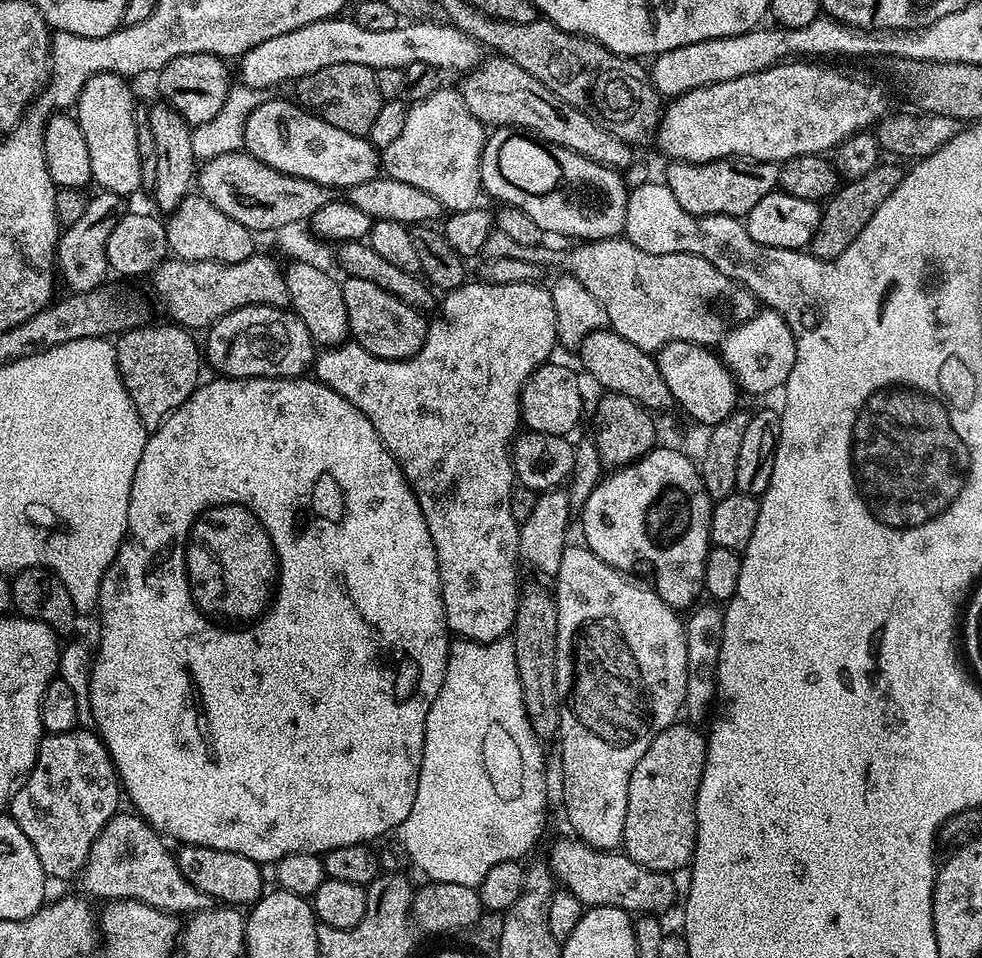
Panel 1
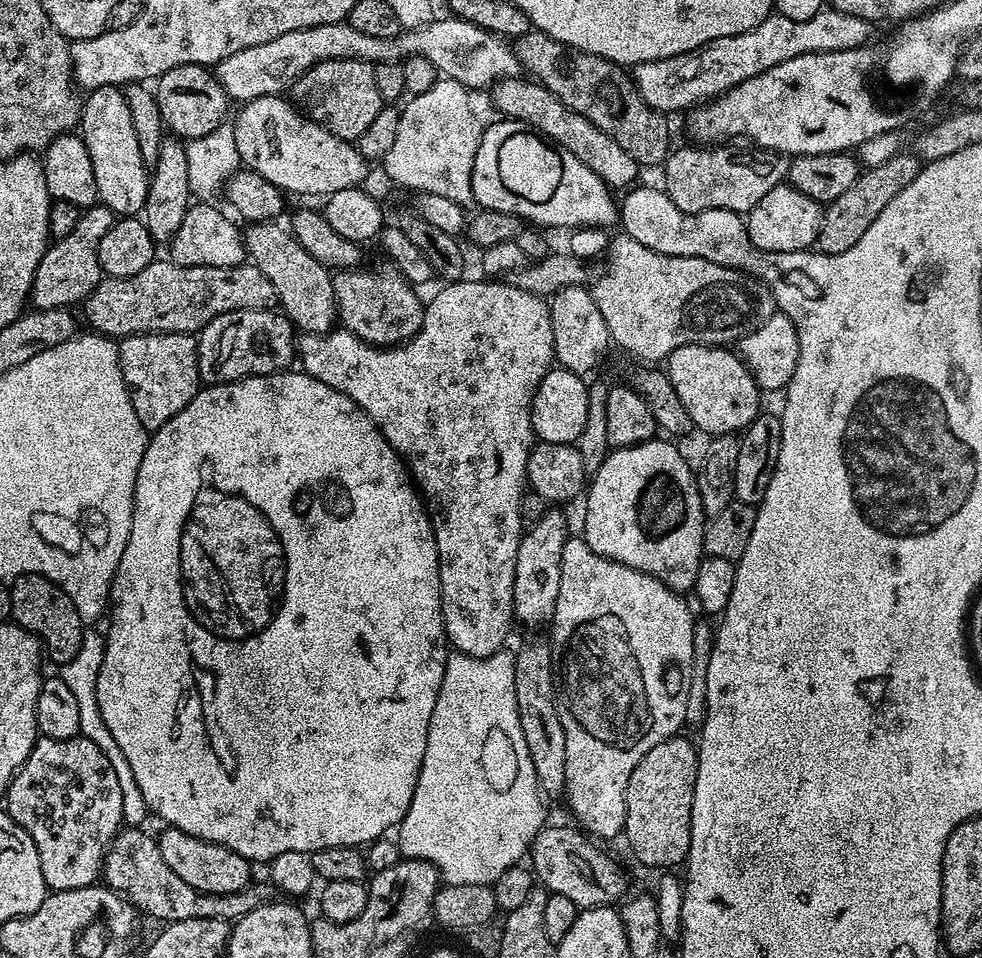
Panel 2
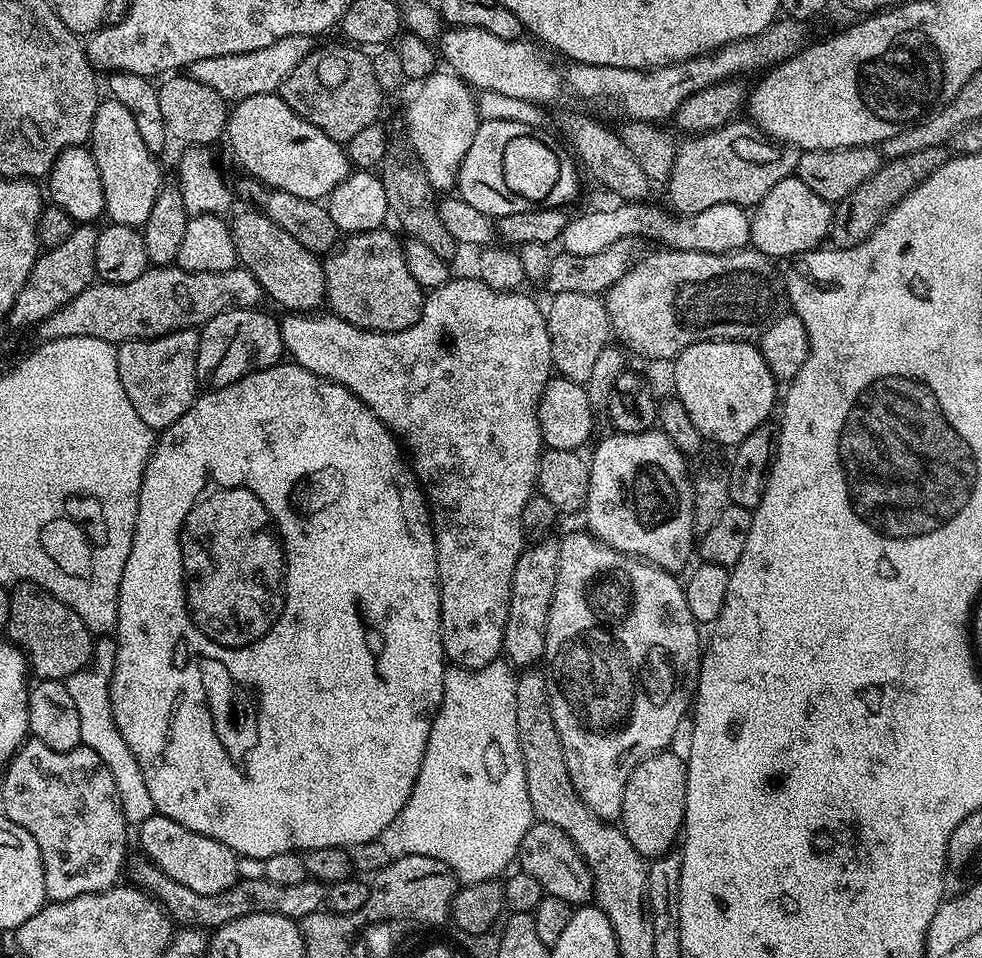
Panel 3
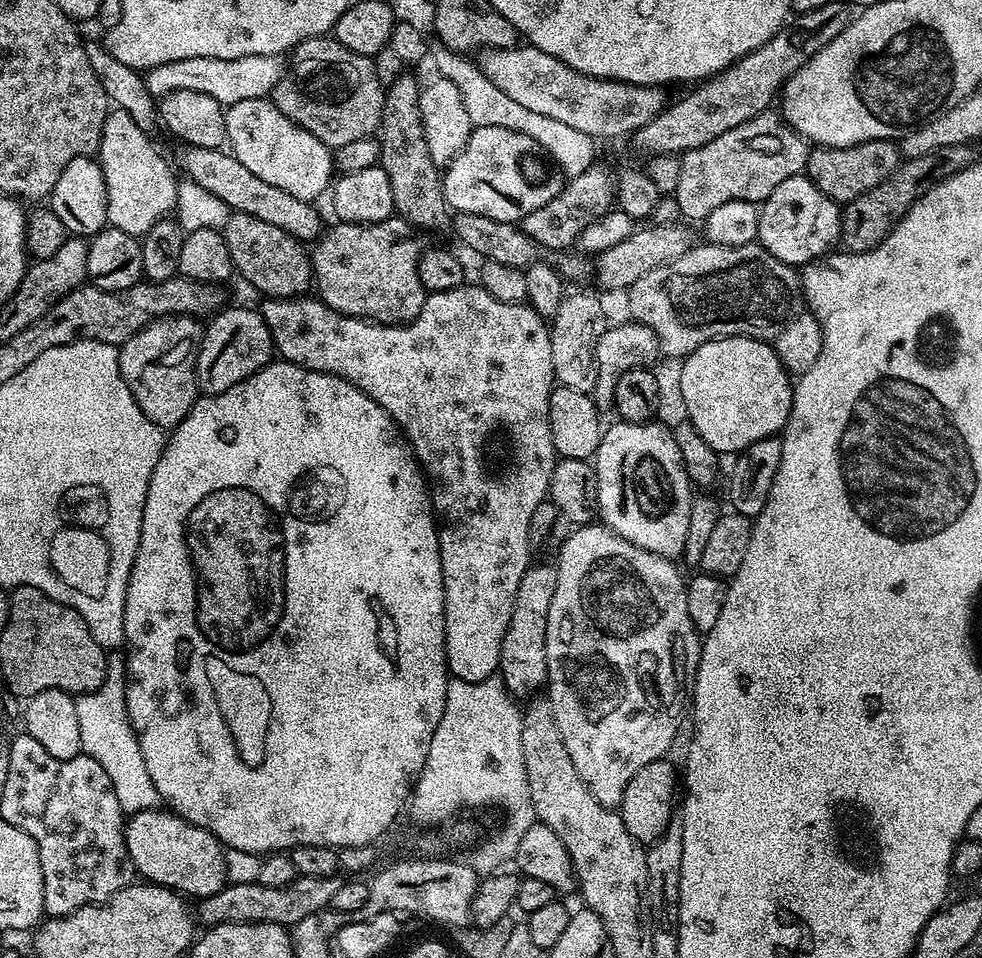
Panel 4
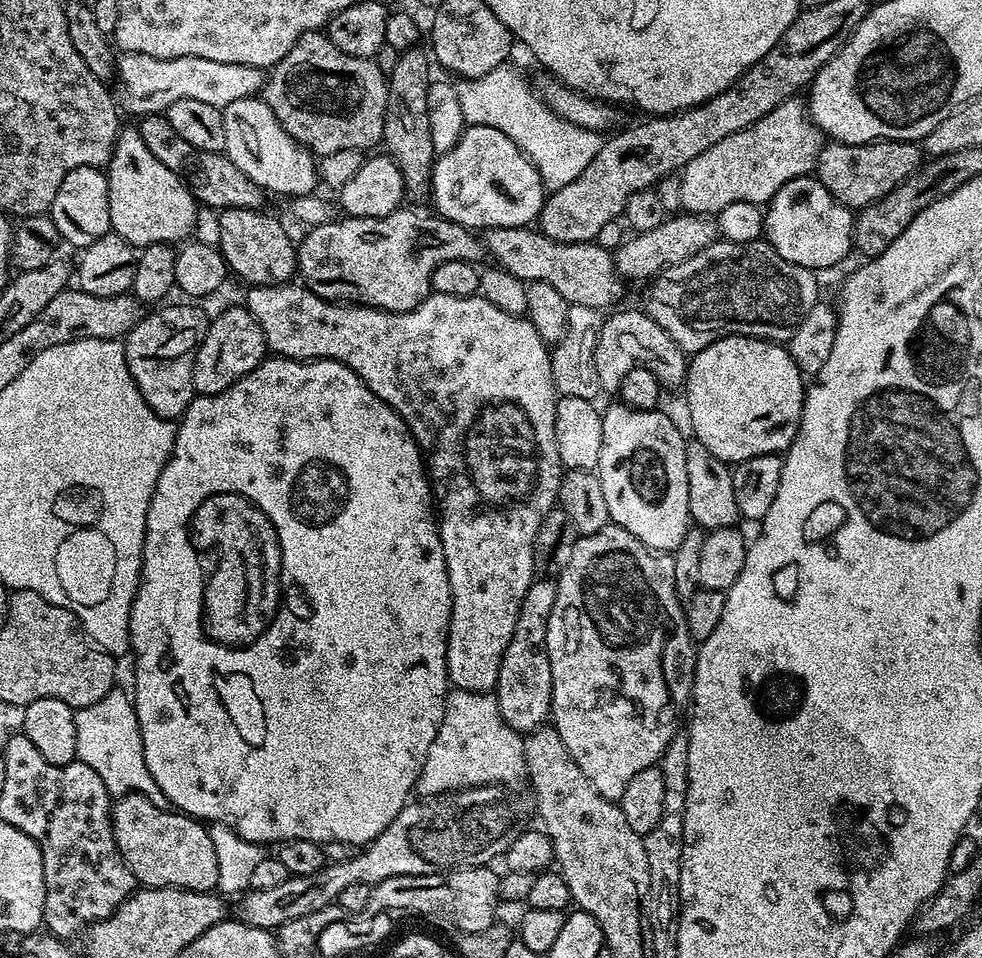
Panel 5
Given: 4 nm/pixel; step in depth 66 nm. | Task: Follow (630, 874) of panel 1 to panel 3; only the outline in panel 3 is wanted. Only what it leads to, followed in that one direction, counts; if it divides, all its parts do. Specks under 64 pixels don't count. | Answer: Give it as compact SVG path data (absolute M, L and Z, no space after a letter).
M534 822L522 838L518 864L523 871L530 873L544 887L549 896L562 898L566 903L573 906L584 906L593 899L594 881L588 863L578 854L574 842L558 826Z

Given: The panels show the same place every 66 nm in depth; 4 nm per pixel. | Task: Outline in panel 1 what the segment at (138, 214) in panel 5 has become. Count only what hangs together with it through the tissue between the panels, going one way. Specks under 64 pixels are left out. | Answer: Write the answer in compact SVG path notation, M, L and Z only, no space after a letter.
M99 72L98 74L89 78L88 81L82 86L82 90L80 91L80 96L75 102L74 105L74 115L76 121L80 123L80 129L82 130L83 136L86 138L86 146L90 149L90 170L92 171L92 179L95 183L99 185L103 191L113 192L114 194L118 194L119 196L123 196L125 198L131 197L131 192L139 193L141 191L140 187L140 159L138 158L138 134L136 133L136 114L138 111L138 105L132 101L132 88L127 79L123 76L116 76L112 72Z

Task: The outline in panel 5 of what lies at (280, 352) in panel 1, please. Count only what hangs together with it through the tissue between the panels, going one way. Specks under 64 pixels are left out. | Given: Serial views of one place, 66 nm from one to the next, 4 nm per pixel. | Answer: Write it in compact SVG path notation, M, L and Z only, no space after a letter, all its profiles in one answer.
M247 307L228 308L211 317L206 334L196 352L194 362L194 386L202 396L217 396L234 382L238 382L250 370L254 370L269 355L268 343L262 334L262 326L248 313Z

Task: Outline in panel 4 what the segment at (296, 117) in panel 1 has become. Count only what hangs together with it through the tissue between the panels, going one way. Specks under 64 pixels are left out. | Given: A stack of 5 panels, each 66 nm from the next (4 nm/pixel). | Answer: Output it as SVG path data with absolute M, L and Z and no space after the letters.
M271 99L247 100L227 105L224 114L224 125L228 135L226 144L233 156L247 166L262 182L270 182L270 186L278 186L286 190L286 194L294 194L294 198L302 198L313 202L329 191L334 180L334 152L327 148L314 134L302 130Z

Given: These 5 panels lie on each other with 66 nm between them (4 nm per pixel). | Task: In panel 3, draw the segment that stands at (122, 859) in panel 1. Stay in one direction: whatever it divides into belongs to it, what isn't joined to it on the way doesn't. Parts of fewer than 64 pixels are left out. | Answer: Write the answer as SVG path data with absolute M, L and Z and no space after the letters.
M147 858L133 859L130 864L130 872L132 868L131 883L135 887L144 889L150 896L155 896L156 900L163 906L164 911L172 917L177 925L187 926L192 930L215 930L223 924L234 922L238 918L246 918L250 914L282 914L286 918L294 921L302 921L310 914L321 911L326 904L326 888L318 880L311 878L298 882L298 886L278 886L278 882L270 882L264 878L246 878L239 879L236 885L230 890L222 890L222 894L214 894L207 896L206 894L197 894L194 890L186 890L186 886L182 886L178 882L174 882L174 878L170 878L165 874L158 865L152 863Z

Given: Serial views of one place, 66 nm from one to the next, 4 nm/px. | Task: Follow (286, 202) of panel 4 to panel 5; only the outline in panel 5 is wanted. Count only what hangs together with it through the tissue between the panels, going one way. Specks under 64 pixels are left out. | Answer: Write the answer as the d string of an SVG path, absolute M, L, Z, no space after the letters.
M167 115L145 116L139 121L138 127L142 142L146 142L146 150L150 150L150 154L154 154L154 158L158 158L158 162L162 162L162 166L174 170L174 174L178 174L180 179L192 189L193 196L201 205L215 210L225 208L263 209L265 207L266 193L264 189L256 185L250 178L246 178L246 174L242 174L242 170L238 170L238 166L234 166L234 162L227 154L203 152L190 146L190 142L186 142L186 138L179 136L174 130L174 126L170 126Z

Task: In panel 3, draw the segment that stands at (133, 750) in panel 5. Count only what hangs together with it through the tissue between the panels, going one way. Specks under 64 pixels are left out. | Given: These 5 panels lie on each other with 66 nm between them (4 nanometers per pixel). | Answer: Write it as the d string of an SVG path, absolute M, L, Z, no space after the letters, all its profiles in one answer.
M104 634L93 643L92 662L81 672L68 676L67 686L78 706L78 726L82 730L80 739L83 747L94 750L106 766L110 766L110 774L114 774L114 786L118 786L118 798L122 798L122 814L129 825L139 826L153 811L152 799L146 790L146 778L142 778L142 770L130 754L122 734L118 734L118 726L112 717L110 706L110 682L116 661L117 643L111 635Z

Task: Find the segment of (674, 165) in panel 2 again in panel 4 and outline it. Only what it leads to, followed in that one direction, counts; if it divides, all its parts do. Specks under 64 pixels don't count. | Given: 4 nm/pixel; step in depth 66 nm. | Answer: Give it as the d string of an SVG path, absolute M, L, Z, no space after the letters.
M779 111L763 112L750 122L742 122L742 126L734 126L734 130L726 130L726 134L718 134L714 142L680 156L676 208L685 221L703 222L722 202L741 200L749 206L759 205L786 178L799 176L807 169L809 151L809 141L796 133Z

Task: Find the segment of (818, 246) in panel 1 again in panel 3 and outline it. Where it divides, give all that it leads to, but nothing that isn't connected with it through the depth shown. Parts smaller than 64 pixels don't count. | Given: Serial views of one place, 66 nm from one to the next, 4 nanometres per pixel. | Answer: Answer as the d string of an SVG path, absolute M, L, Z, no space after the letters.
M941 146L917 150L914 154L906 154L906 158L894 158L881 163L878 174L866 178L866 182L862 182L858 190L854 190L846 199L835 205L830 229L831 247L853 248L866 242L866 238L874 234L874 230L886 218L886 214L890 214L890 210L898 206L898 202L902 202L906 194L910 194L922 181L930 178L930 174L934 174L934 170L941 168L949 158L949 149Z

